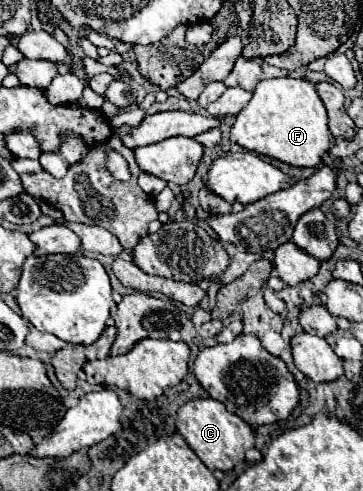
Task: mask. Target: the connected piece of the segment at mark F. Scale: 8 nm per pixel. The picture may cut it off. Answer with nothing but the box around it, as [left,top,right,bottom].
[230,76,332,166]

